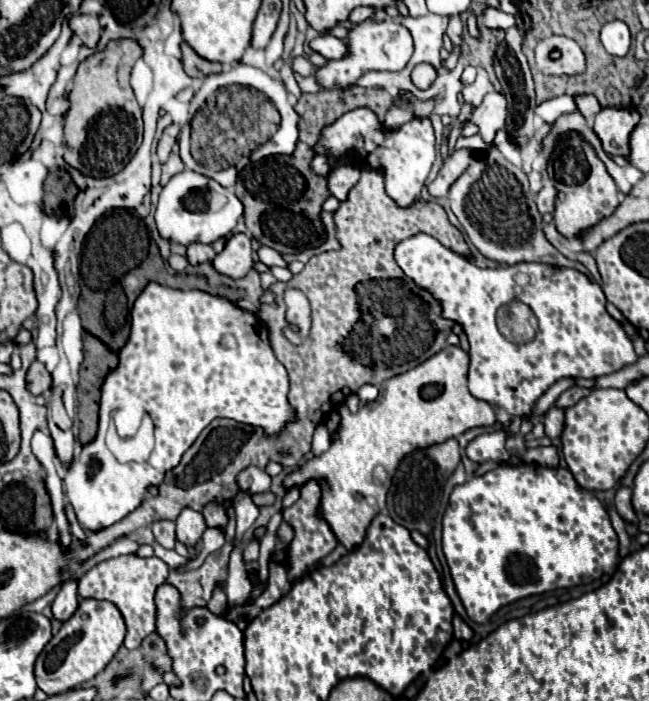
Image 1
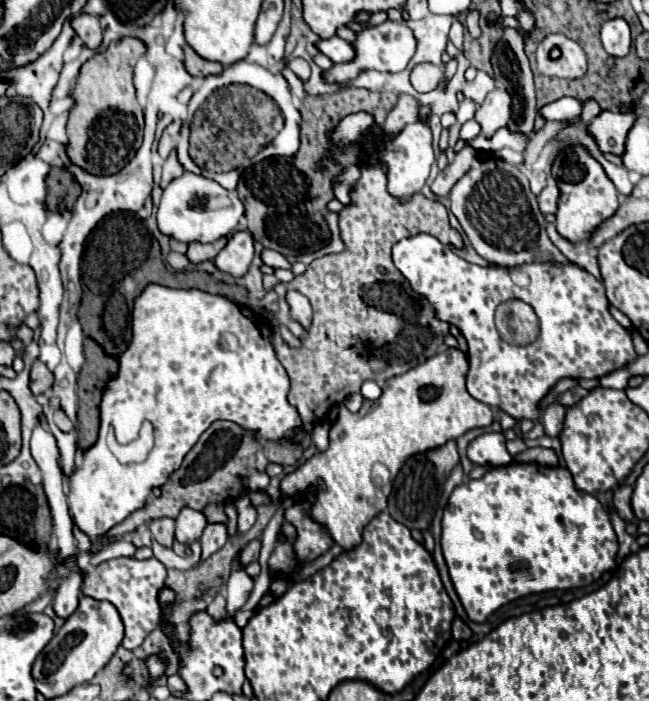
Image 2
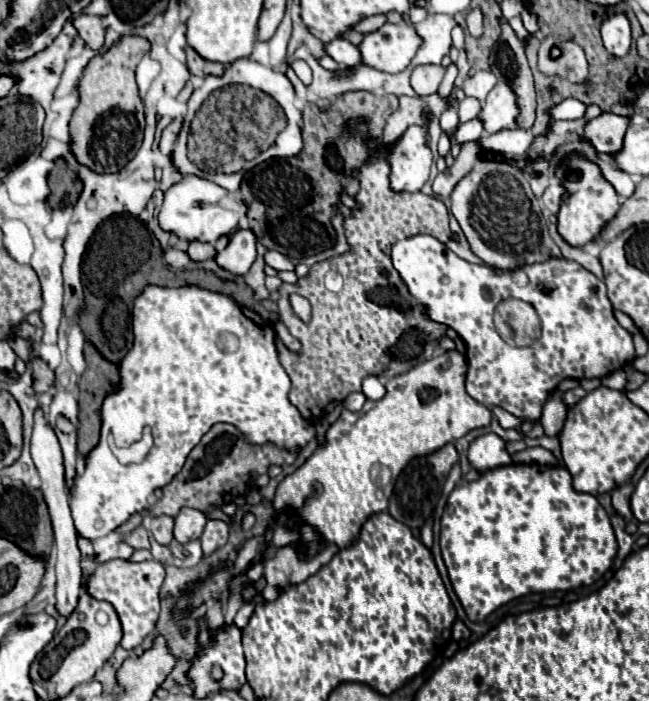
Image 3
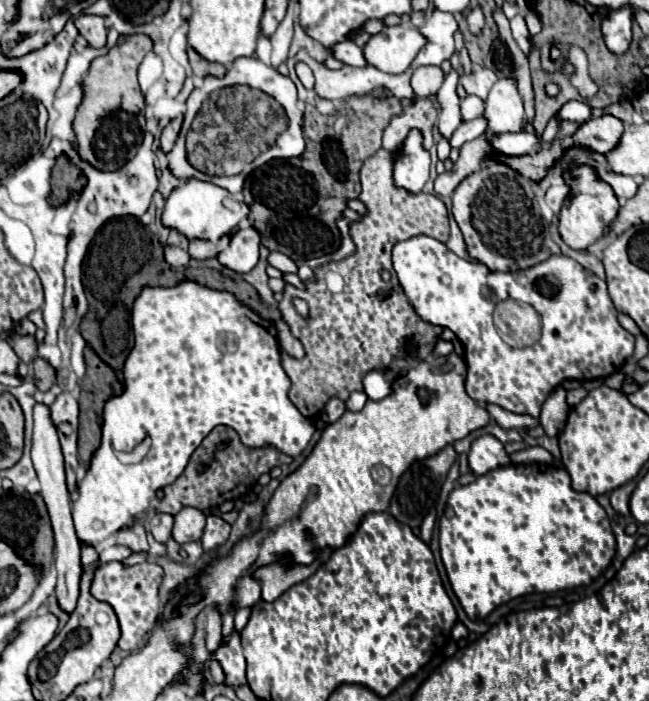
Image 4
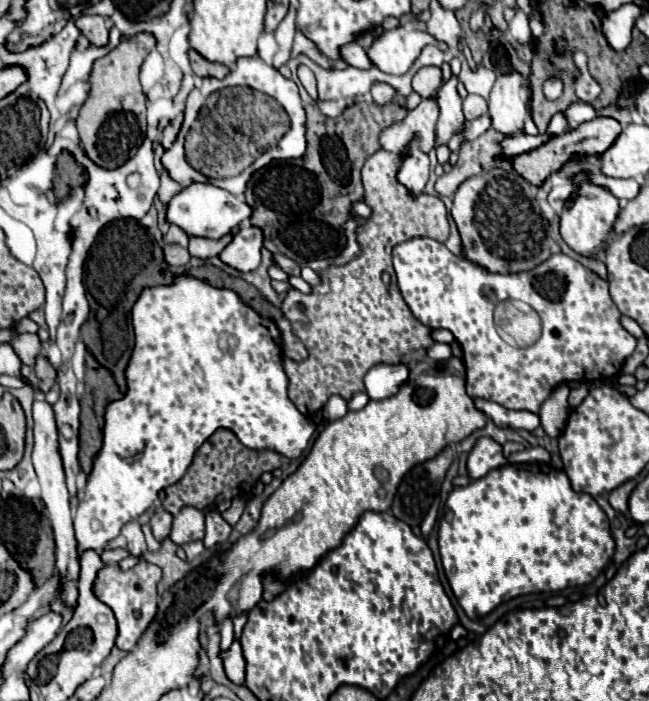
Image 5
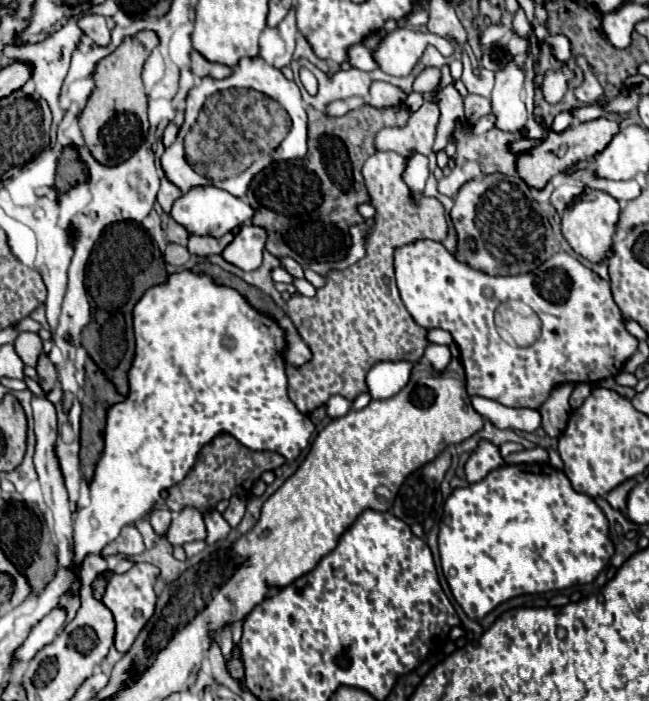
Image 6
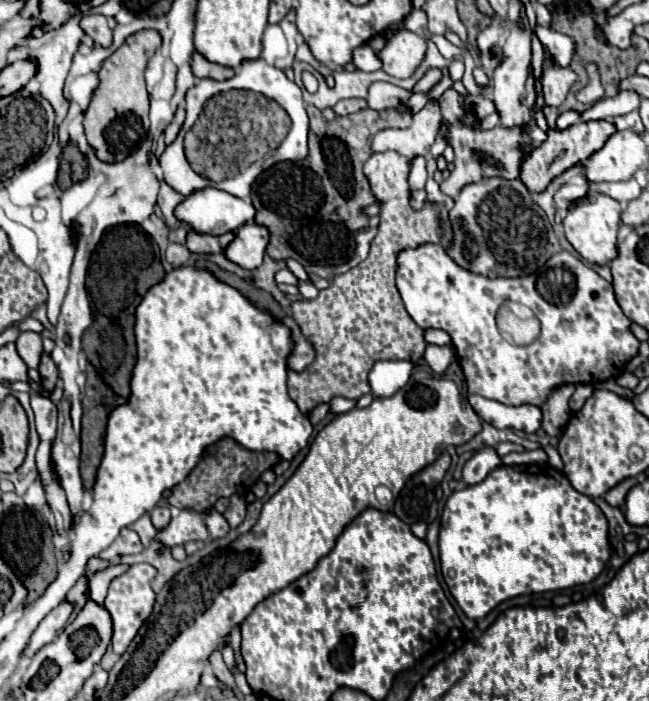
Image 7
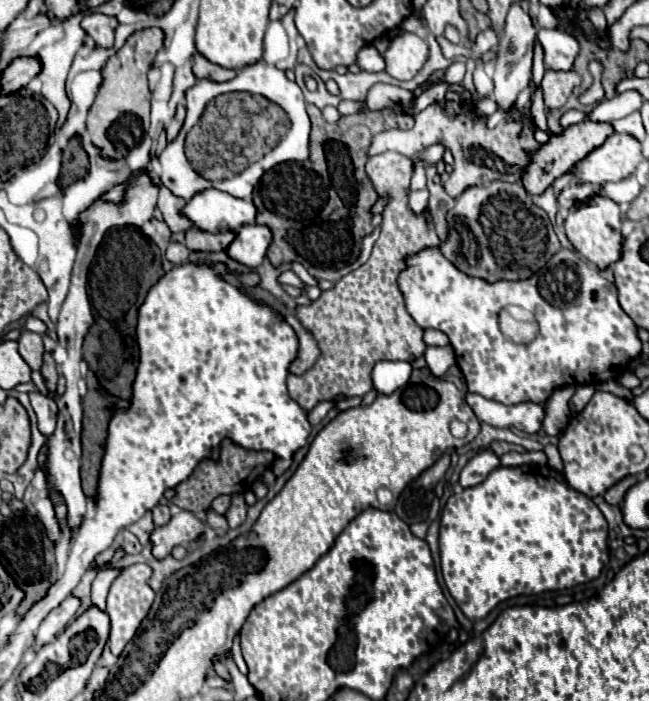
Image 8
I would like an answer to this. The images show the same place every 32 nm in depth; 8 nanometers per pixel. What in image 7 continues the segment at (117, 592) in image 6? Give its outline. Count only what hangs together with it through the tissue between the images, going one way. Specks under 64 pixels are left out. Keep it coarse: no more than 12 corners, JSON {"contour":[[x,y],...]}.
{"contour":[[134,564],[112,580],[106,610],[122,654],[150,616],[156,570]]}

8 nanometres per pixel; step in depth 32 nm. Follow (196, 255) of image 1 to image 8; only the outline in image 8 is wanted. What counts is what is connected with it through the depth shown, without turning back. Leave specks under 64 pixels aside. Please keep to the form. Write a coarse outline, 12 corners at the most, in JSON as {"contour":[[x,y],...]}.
{"contour":[[186,232],[190,250],[218,252],[230,246],[234,232]]}

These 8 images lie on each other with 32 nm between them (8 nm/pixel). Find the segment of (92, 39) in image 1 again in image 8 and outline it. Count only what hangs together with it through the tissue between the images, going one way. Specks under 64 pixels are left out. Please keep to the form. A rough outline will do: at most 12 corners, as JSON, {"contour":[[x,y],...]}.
{"contour":[[88,14],[82,28],[102,48],[114,46],[114,28],[106,14]]}

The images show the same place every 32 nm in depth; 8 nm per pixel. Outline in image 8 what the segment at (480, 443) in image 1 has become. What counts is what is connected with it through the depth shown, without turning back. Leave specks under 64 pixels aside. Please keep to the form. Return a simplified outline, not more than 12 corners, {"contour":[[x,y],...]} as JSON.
{"contour":[[490,450],[476,454],[460,472],[460,486],[470,488],[500,466]]}

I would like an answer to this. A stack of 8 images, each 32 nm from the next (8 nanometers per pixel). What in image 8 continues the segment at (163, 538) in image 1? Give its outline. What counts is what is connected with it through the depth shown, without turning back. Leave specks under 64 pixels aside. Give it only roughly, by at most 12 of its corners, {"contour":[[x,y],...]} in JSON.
{"contour":[[166,504],[152,508],[154,524],[162,526],[170,520]]}

